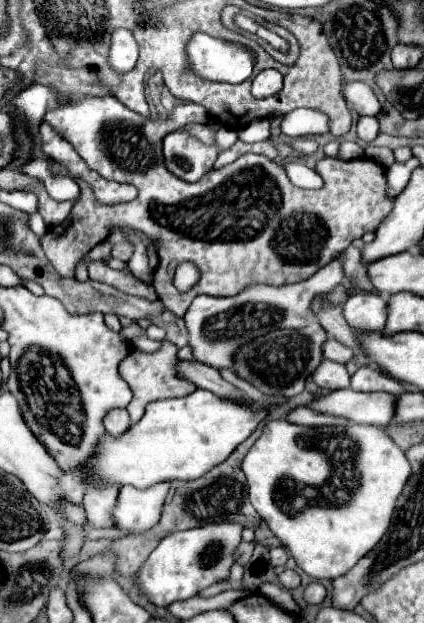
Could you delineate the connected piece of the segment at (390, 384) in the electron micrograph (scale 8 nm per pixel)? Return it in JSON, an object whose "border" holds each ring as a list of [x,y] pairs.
{"border":[[[364,366],[360,368],[354,376],[352,376],[352,390],[358,390],[358,392],[390,392],[390,394],[402,394],[404,388],[400,382],[396,382],[394,378],[370,368],[370,366]]]}

